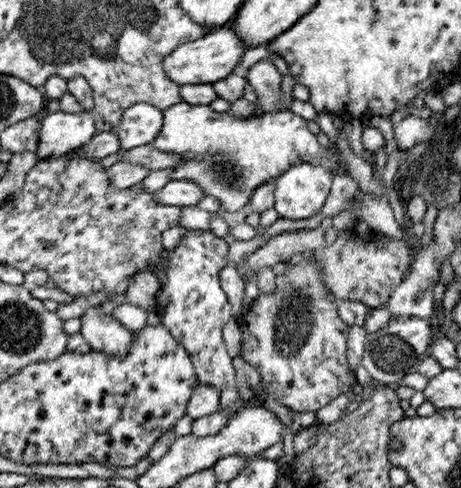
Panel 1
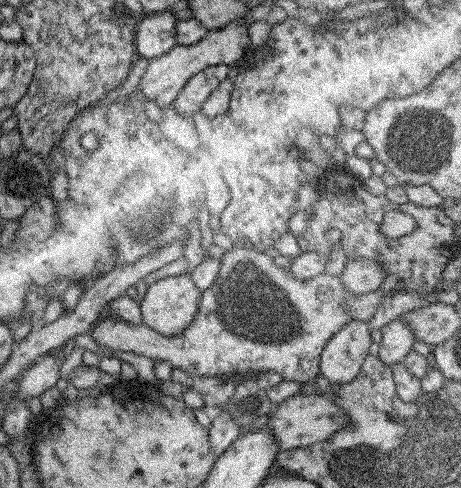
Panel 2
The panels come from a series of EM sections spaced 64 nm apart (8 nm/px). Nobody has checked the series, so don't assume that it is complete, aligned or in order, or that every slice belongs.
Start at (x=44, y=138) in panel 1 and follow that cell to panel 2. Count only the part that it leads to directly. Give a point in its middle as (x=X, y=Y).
(x=396, y=339)

